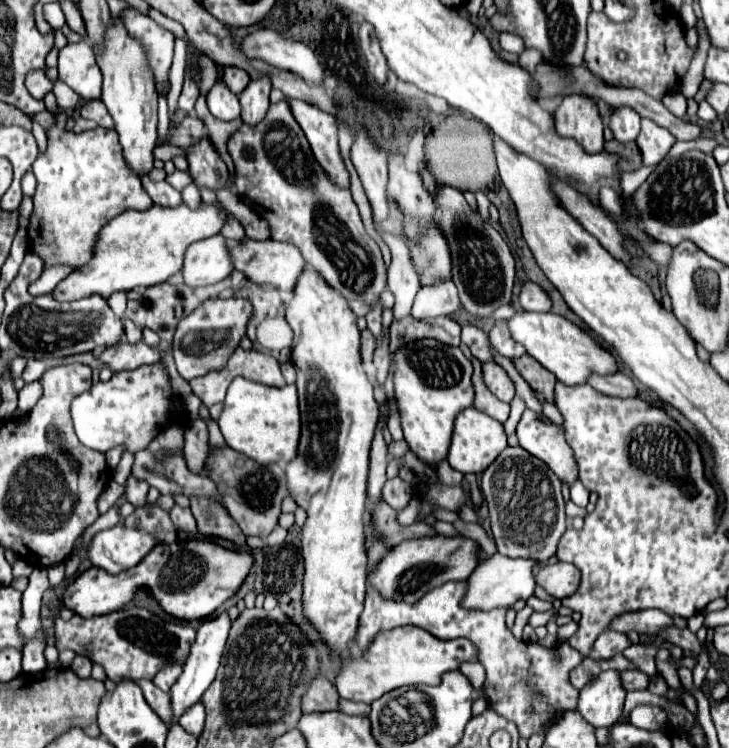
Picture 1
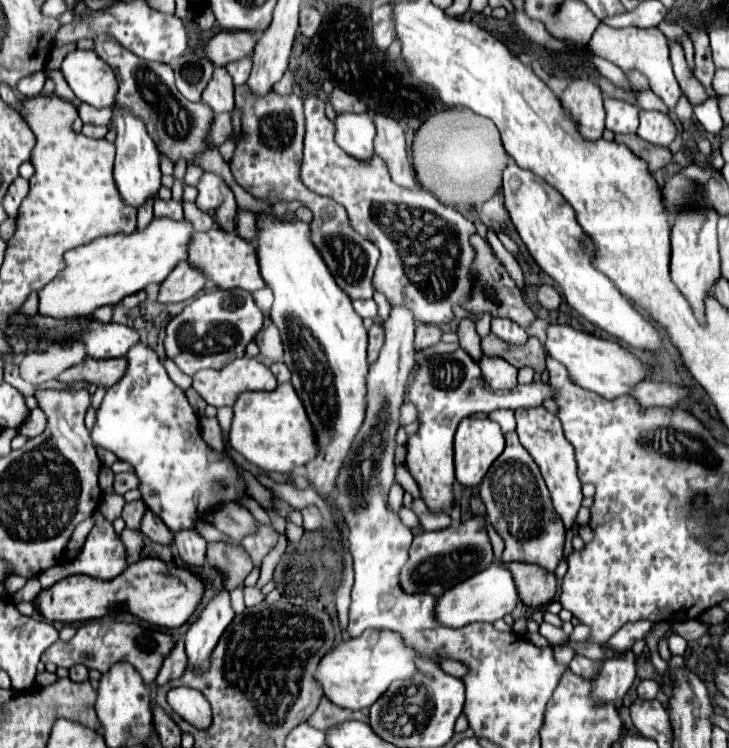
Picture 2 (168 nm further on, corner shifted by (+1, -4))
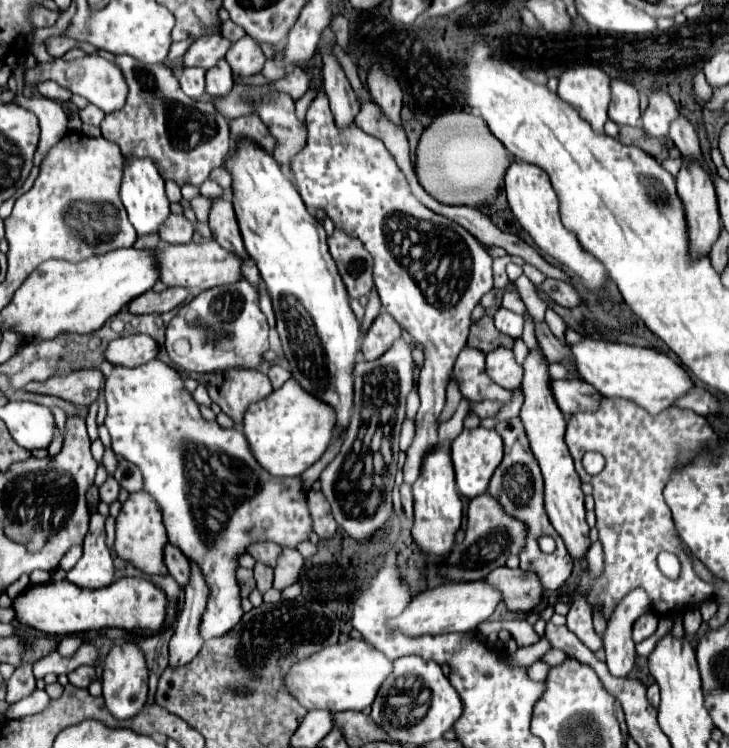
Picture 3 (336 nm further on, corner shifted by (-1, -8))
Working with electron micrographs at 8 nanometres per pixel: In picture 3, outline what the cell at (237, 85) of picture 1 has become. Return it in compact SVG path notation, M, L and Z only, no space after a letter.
M248 34L244 38L240 38L236 44L230 46L230 50L226 54L226 60L230 62L232 72L242 74L242 76L260 74L260 70L266 62L260 44L254 38L250 38Z

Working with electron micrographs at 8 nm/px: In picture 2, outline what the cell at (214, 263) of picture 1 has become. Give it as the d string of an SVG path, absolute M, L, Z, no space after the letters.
M188 260L180 262L170 276L160 284L160 294L158 300L162 304L172 304L172 302L184 302L194 298L204 290L206 284L206 274L192 266Z

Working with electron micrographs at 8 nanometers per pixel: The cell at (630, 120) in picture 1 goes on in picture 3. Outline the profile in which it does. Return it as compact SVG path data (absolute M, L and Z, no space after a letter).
M612 80L612 102L608 106L608 116L616 124L634 126L640 120L638 90L630 82Z

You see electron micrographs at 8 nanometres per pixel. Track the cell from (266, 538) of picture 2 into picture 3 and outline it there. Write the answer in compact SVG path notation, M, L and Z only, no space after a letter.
M256 564L254 568L254 578L256 578L256 584L258 584L258 590L264 594L266 590L272 588L272 580L274 580L274 574L268 566L262 566L262 564Z

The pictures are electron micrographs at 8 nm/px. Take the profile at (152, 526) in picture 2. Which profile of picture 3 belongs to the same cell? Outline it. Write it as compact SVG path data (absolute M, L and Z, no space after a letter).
M166 544L164 548L164 560L168 566L170 576L180 584L186 586L190 580L190 560L172 544Z

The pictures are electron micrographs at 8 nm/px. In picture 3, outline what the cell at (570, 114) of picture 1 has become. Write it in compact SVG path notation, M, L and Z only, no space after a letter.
M578 66L578 68L568 68L560 76L558 84L558 96L570 104L574 110L578 110L580 118L584 118L596 132L602 132L606 120L608 120L608 104L610 104L610 76L596 68L596 66Z

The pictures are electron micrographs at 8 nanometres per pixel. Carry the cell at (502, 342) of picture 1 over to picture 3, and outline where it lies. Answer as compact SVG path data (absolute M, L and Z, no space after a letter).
M500 308L496 314L494 314L494 322L496 322L496 328L502 332L502 334L508 334L512 338L518 338L522 336L522 318L506 308Z

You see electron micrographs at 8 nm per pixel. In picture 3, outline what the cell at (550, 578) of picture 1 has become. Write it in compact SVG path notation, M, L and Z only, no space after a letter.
M502 566L492 570L484 582L494 586L502 594L502 602L512 612L528 614L540 604L542 586L534 572L524 572L520 568L512 570L508 566Z

